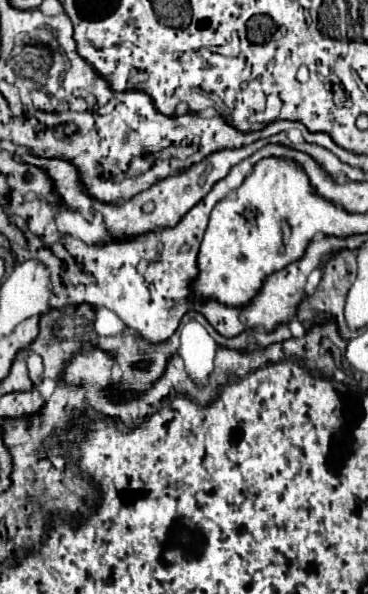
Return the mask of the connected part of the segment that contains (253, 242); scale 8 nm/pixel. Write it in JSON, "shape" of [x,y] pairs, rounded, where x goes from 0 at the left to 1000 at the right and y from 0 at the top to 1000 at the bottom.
{"shape":[[[715,266],[666,306],[584,343],[541,421],[546,465],[524,475],[524,498],[590,498],[601,512],[655,515],[731,458],[774,451],[829,424],[856,397],[938,397],[938,354],[867,330],[829,286],[780,266]]]}

